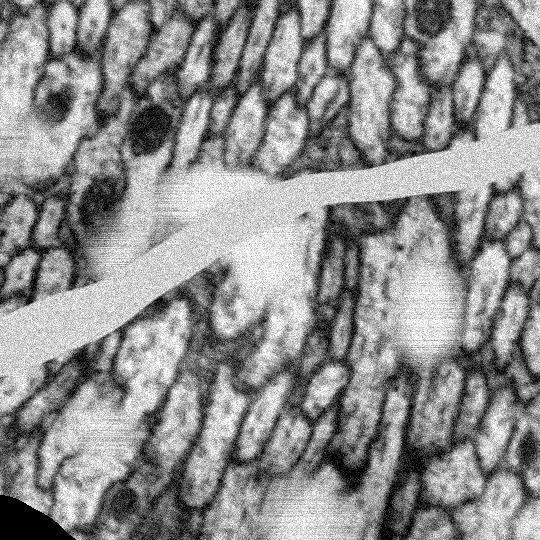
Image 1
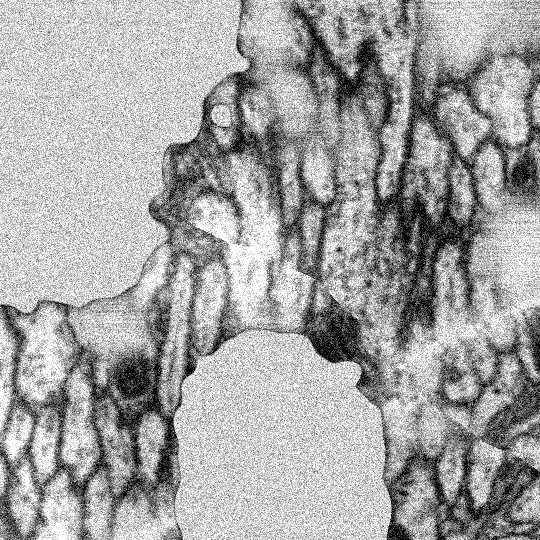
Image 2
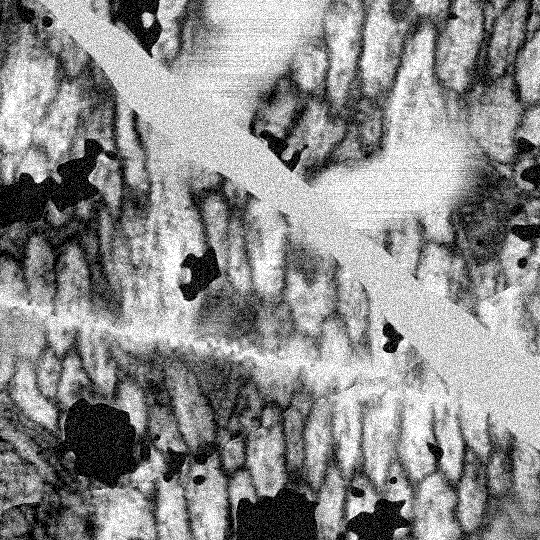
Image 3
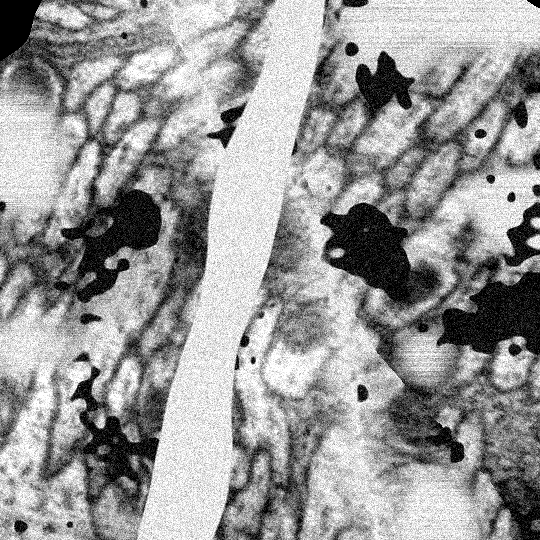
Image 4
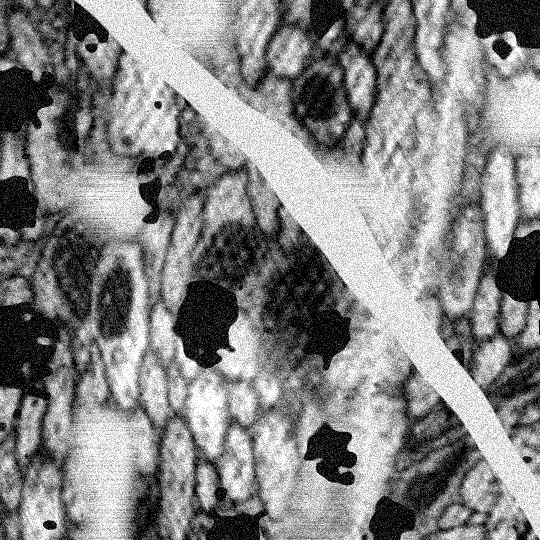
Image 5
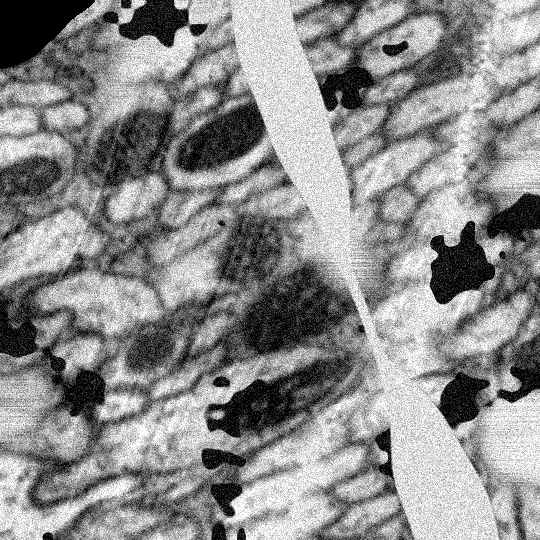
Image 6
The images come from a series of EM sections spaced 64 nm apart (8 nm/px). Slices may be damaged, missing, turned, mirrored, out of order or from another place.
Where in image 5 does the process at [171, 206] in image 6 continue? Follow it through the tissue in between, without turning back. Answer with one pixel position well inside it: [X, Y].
[157, 231]

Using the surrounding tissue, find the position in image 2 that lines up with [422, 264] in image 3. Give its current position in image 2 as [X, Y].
[167, 305]

